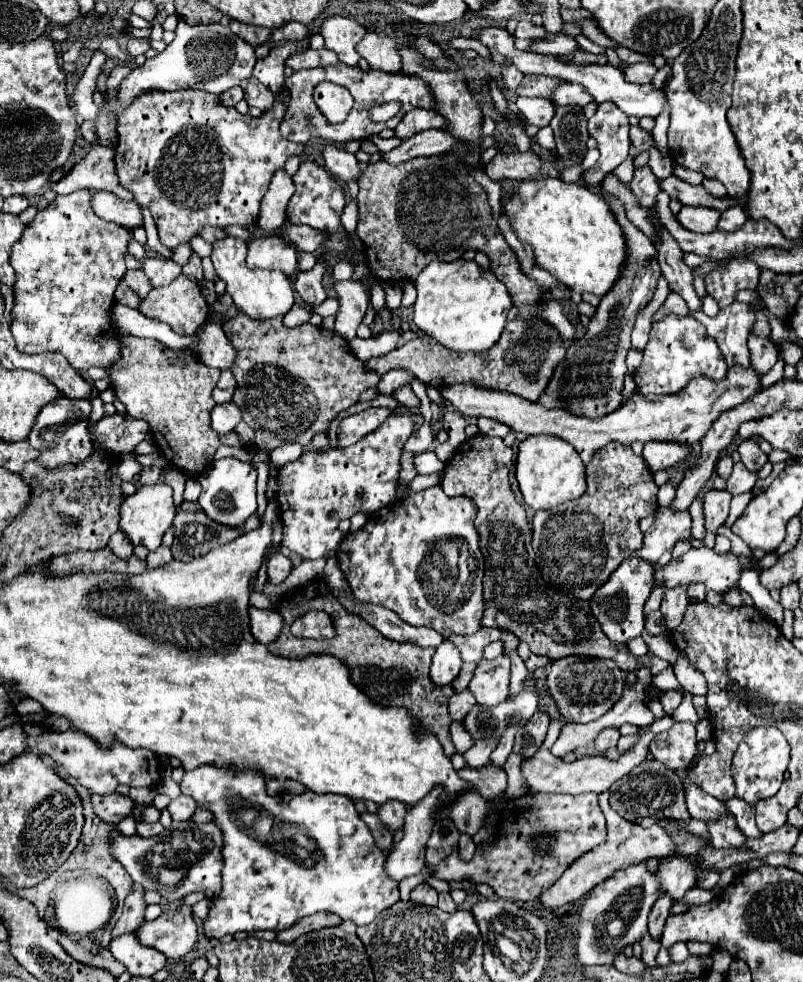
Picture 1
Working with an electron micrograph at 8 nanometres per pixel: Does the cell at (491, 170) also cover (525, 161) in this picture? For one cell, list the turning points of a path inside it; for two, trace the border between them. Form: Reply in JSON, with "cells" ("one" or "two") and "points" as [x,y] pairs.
{"cells":"one","points":[[508,163]]}

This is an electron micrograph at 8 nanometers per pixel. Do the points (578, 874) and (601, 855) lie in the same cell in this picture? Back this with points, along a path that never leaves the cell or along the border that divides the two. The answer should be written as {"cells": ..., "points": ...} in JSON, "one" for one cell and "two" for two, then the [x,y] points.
{"cells":"one","points":[[589,866]]}

